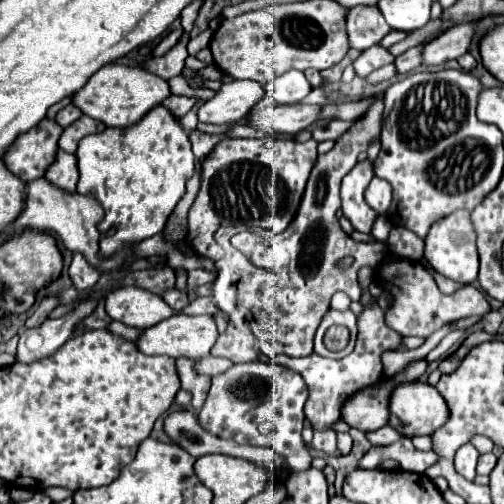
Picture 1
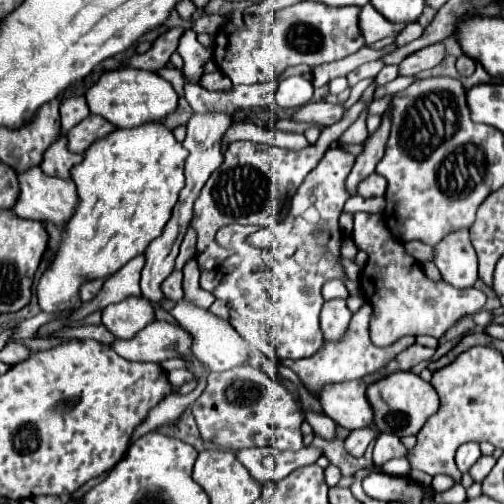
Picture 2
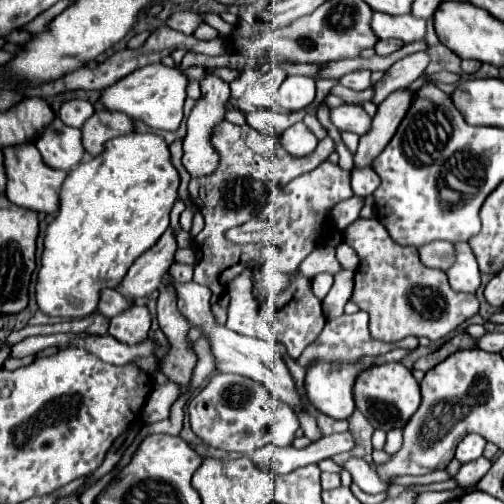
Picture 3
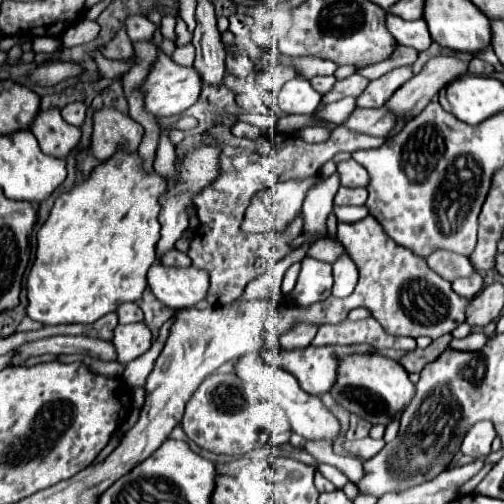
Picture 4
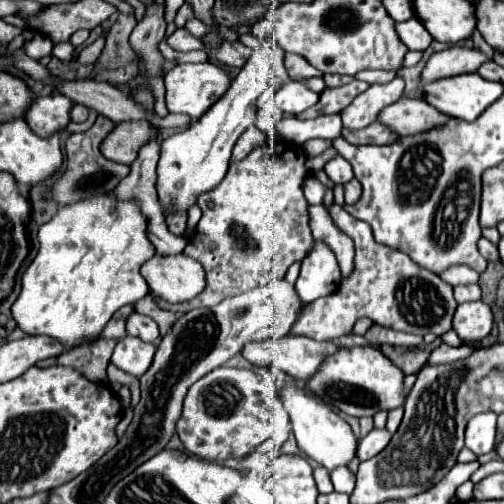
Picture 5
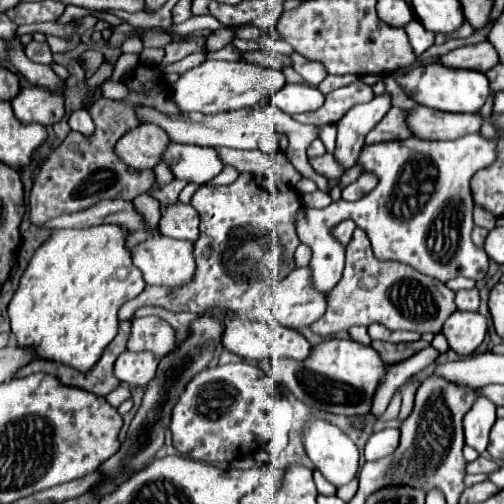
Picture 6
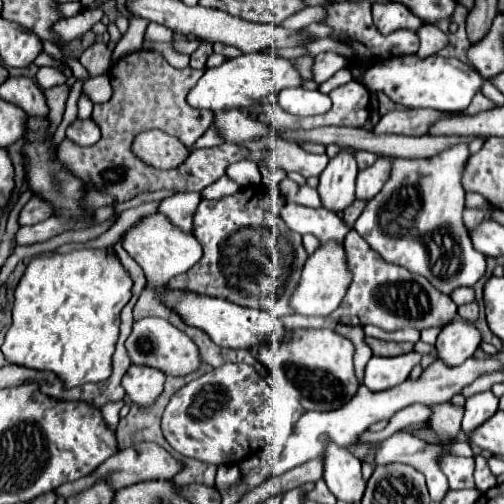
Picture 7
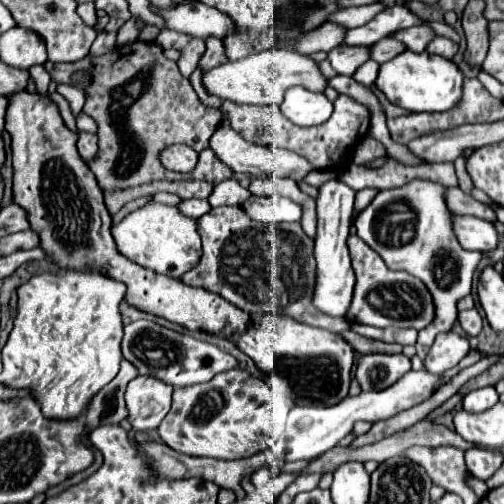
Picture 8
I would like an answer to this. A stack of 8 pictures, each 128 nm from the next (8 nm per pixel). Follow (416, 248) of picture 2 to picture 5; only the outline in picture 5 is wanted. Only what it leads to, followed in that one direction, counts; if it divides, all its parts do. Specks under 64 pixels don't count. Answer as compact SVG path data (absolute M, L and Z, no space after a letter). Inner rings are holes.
M452 266L452 268L446 268L444 272L440 272L440 278L444 282L448 282L450 286L472 284L472 282L478 282L478 272L468 266Z

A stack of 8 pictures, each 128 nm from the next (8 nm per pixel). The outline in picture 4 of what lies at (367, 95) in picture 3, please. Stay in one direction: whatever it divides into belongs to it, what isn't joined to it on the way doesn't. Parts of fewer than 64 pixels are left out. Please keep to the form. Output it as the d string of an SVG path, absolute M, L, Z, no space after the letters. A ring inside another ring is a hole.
M316 76L310 80L310 83L320 94L328 94L334 88L336 78L334 76Z

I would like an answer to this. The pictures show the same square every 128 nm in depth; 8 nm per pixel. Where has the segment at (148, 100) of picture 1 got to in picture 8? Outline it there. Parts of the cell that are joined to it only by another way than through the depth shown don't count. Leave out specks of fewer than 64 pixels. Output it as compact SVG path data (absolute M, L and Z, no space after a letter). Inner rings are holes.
M272 48L212 68L204 74L202 84L208 94L218 96L220 100L232 100L236 104L282 104L286 88L304 86L312 92L324 92L328 80L320 74L318 64L312 58Z

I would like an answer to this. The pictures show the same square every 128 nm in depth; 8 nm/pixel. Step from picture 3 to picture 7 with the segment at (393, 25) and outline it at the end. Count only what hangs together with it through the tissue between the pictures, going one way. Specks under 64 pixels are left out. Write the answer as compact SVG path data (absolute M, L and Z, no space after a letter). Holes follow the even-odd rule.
M424 24L416 30L418 38L420 38L420 50L418 56L420 58L428 58L432 54L436 54L438 50L442 50L448 44L448 36L444 32L440 32L434 24Z

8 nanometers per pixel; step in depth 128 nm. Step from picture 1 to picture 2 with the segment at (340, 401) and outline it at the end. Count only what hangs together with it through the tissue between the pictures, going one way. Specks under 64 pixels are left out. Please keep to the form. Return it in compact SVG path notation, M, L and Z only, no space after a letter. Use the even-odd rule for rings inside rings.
M362 304L362 308L352 316L350 322L350 330L346 332L344 340L340 344L324 344L314 356L310 358L302 358L302 360L282 360L284 366L288 366L290 370L294 370L302 384L306 386L306 390L310 394L314 394L316 398L320 396L320 392L328 386L328 384L340 384L340 382L348 382L348 380L360 380L372 372L378 372L380 368L384 368L384 364L388 364L388 360L394 360L396 354L400 354L404 348L412 346L416 342L414 336L404 336L400 340L396 340L396 344L390 344L388 348L376 348L376 344L372 344L370 336L368 336L368 324L370 324L370 316L372 316L372 304Z

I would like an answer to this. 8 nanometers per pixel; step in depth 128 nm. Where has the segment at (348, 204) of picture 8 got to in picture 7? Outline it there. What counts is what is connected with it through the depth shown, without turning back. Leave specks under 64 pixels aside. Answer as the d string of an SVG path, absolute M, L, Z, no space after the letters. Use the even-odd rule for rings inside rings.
M342 146L340 152L328 162L326 170L320 174L318 194L324 208L342 212L348 204L354 202L356 172L356 148ZM330 242L326 246L320 246L312 256L308 256L300 282L296 284L288 304L294 310L294 314L300 314L300 316L328 316L342 302L348 284L350 284L350 274L346 268L344 248Z

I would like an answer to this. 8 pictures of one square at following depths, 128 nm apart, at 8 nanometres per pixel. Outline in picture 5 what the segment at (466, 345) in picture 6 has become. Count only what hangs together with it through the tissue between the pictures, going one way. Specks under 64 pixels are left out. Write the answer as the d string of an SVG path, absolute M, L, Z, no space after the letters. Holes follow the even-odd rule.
M484 300L464 302L454 314L454 330L466 344L482 340L492 330L492 322L492 308Z

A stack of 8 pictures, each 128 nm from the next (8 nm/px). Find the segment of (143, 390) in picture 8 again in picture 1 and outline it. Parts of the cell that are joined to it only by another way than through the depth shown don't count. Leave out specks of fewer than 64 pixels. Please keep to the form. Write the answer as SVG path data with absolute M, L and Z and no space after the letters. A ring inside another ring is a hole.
M124 286L112 290L106 296L106 312L112 320L120 320L136 328L150 328L160 320L176 314L158 294L140 286Z

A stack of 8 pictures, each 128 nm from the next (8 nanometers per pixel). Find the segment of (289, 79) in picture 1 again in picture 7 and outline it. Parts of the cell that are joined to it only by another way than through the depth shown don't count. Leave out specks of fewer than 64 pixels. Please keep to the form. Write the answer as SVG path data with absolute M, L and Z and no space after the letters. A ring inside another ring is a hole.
M298 86L298 88L284 88L280 92L280 108L296 116L324 114L330 110L330 106L332 106L330 96L318 90L306 90Z

